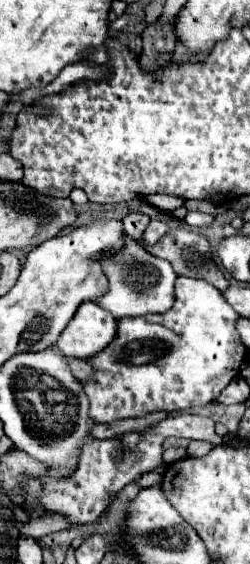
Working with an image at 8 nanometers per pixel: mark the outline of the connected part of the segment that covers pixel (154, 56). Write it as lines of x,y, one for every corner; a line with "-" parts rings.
159,23
147,25
143,31
143,53
141,53
141,65
147,71
157,71
159,67
165,67
171,63
173,51
175,51
175,29
173,23
159,27

